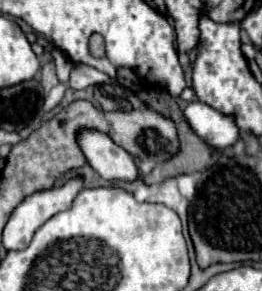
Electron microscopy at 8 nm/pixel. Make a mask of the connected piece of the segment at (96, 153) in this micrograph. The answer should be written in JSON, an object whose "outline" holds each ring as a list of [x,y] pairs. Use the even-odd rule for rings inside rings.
{"outline":[[[80,129],[80,133],[76,133],[76,141],[86,161],[104,179],[134,181],[138,177],[138,169],[132,155],[126,149],[120,149],[120,145],[116,145],[106,133],[94,129]]]}

